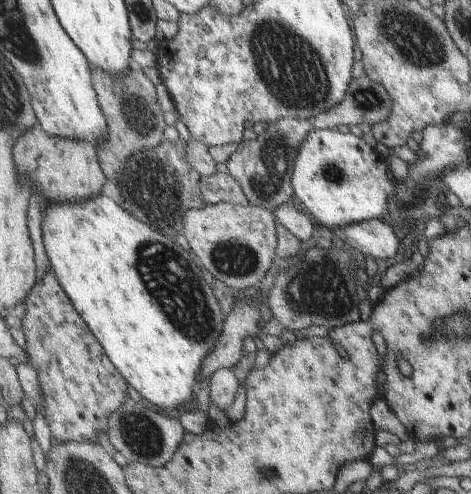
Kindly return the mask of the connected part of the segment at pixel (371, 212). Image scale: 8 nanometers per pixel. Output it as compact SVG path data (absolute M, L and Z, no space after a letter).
M313 129L299 149L293 174L292 185L298 204L309 210L316 223L331 232L336 228L369 219L383 220L388 215L388 204L394 191L394 184L391 184L387 176L387 167L381 162L379 154L375 154L355 134L339 132L337 129Z

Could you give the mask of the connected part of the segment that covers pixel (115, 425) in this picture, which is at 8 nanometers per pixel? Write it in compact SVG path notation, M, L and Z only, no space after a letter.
M127 397L121 408L112 412L108 418L108 436L112 438L111 443L129 462L154 467L168 465L183 442L186 430L180 419L161 414L155 407L147 400L135 401Z

